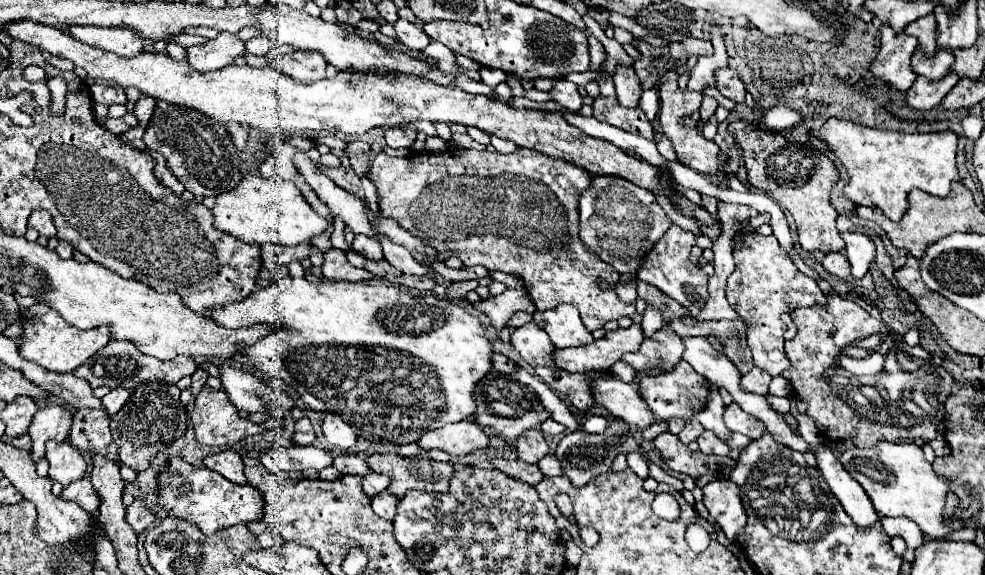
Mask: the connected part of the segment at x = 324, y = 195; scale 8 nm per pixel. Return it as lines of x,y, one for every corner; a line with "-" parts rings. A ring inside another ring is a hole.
298,151
294,155
294,163
298,171
304,175
306,183
316,191
320,201
330,209
332,217
340,217
352,233
364,233
364,235
376,235
374,227
370,227
370,219
366,215
366,203
358,199
356,195
344,191
338,187
332,179
328,179
322,171
318,171
316,163
312,163
304,151

